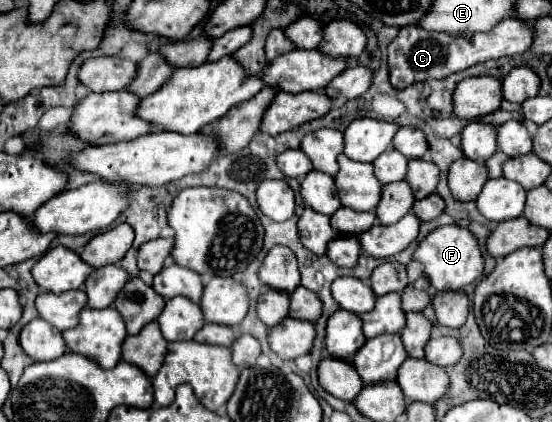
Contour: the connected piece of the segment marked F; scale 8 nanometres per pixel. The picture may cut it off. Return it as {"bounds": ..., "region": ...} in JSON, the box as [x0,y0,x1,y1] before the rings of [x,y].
{"bounds":[413,225,485,291],"region":[[[459,225],[439,227],[433,233],[429,233],[415,249],[413,259],[425,265],[425,275],[429,277],[431,287],[437,291],[463,289],[465,285],[475,283],[483,275],[483,267],[485,267],[485,259],[475,235]]]}

